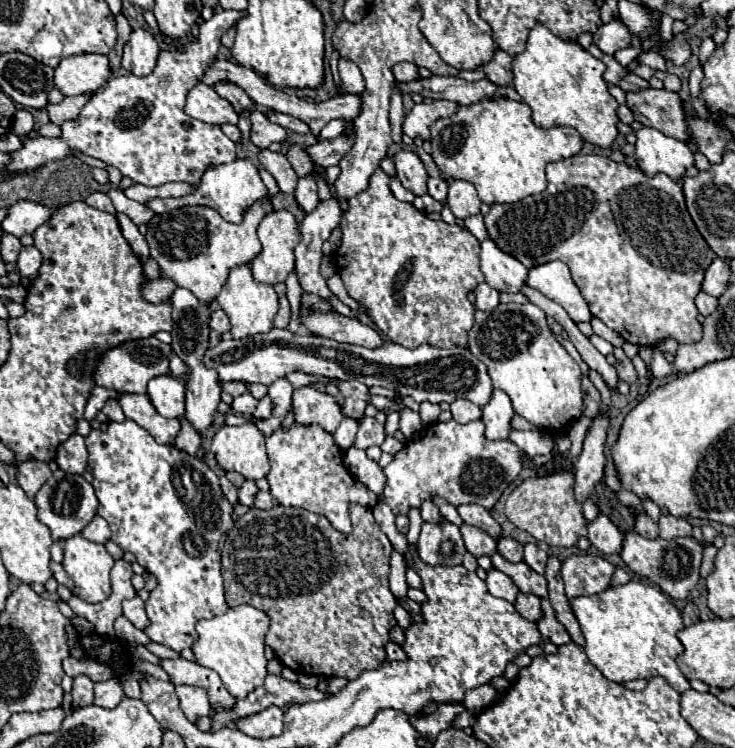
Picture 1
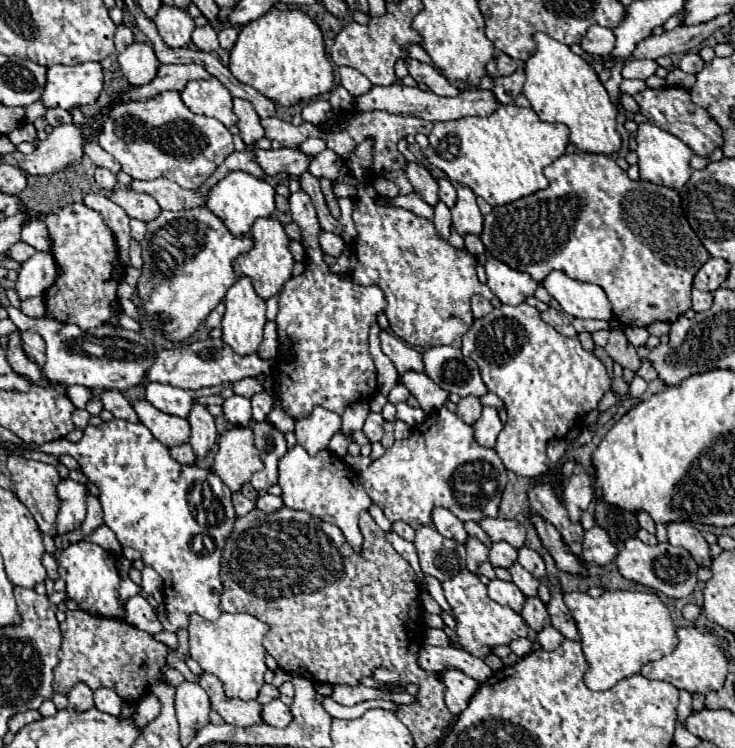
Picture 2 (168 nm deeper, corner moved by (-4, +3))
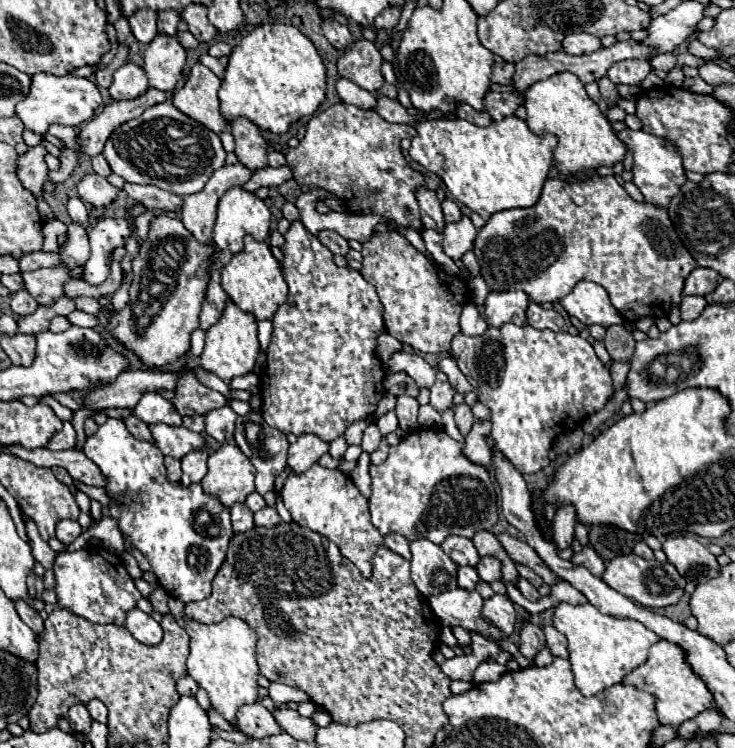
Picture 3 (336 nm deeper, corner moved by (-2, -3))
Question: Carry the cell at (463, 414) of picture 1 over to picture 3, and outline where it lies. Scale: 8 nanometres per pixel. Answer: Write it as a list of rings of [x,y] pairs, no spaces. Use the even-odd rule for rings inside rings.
[[[461,403],[461,405],[455,407],[455,423],[457,423],[463,437],[471,431],[471,425],[475,423],[475,417],[473,417],[471,407],[467,403]]]

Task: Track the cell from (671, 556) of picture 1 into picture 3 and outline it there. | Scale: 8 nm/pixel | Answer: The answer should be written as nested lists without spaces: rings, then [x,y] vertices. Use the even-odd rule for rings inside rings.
[[[633,553],[631,555],[619,555],[611,561],[607,561],[601,579],[609,587],[619,591],[621,595],[629,597],[633,603],[639,603],[639,605],[649,607],[649,609],[673,605],[685,593],[685,579],[675,571],[675,567],[671,563],[657,563],[657,559],[647,561],[647,559],[637,557]]]

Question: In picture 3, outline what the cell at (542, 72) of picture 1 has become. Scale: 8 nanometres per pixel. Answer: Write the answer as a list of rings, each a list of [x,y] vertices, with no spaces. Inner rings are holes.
[[[559,73],[539,81],[531,85],[523,95],[529,129],[535,135],[551,133],[559,139],[559,145],[553,151],[553,165],[563,177],[591,173],[597,167],[613,167],[615,163],[623,161],[627,153],[625,145],[617,139],[607,117],[587,97],[583,83],[573,73]]]

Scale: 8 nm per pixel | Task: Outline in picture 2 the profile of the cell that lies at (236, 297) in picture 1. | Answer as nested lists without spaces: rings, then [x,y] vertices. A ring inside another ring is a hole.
[[[249,277],[239,281],[225,295],[225,317],[223,317],[223,341],[233,347],[239,355],[255,353],[263,341],[265,299],[257,297]]]

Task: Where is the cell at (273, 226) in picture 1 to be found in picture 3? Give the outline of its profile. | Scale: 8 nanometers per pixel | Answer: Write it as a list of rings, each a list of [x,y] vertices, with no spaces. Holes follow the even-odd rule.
[[[245,237],[245,249],[221,269],[221,287],[229,295],[229,299],[245,313],[251,313],[255,321],[273,319],[277,307],[287,299],[287,283],[281,273],[281,263],[271,255],[271,249],[267,243],[259,243]]]

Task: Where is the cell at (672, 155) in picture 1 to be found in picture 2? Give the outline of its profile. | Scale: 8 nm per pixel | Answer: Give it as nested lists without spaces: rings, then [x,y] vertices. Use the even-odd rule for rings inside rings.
[[[641,123],[635,139],[637,139],[637,157],[639,157],[637,165],[639,165],[639,173],[641,173],[643,181],[651,181],[657,185],[673,187],[673,189],[681,189],[687,183],[687,179],[693,171],[689,165],[693,151],[681,139],[659,129],[653,123]]]

